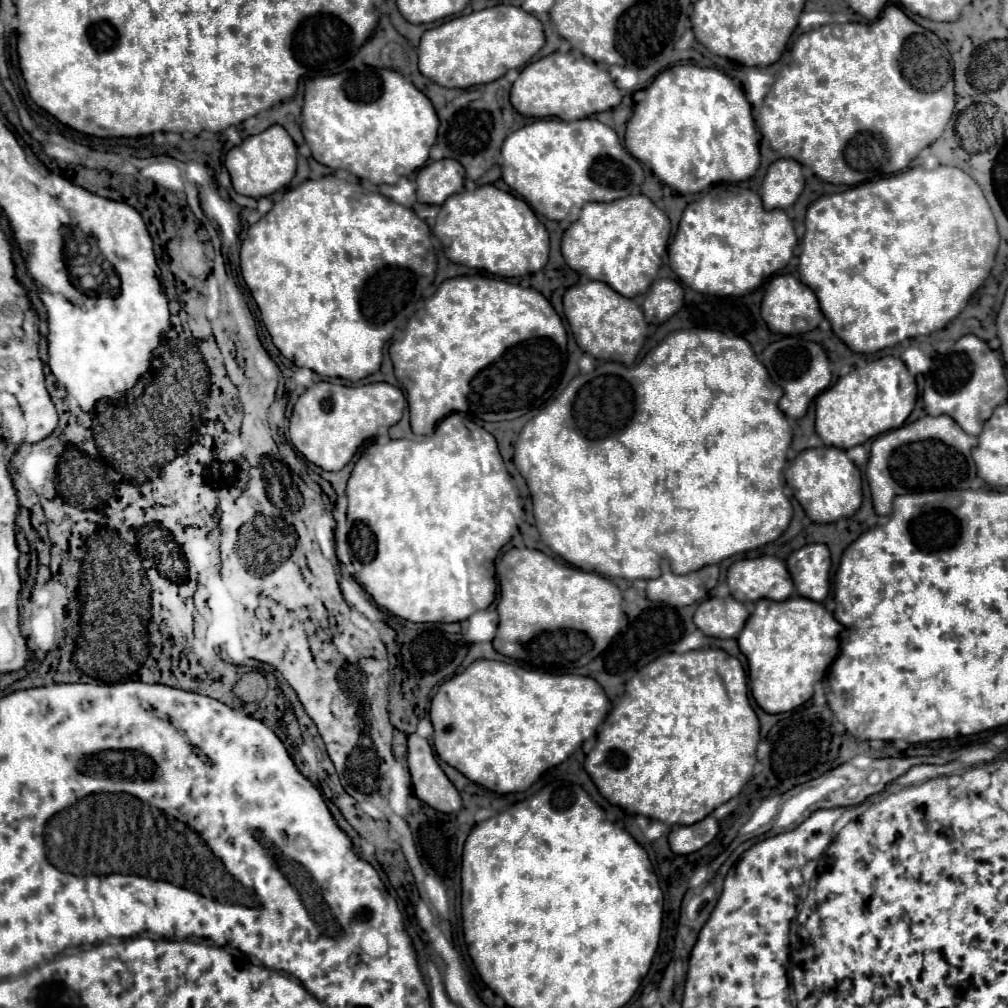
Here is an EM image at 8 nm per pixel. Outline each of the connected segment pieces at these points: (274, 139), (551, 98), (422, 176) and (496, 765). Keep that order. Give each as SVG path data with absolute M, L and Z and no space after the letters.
M269 126L265 132L249 136L241 146L227 152L225 166L231 174L233 188L251 198L271 196L273 192L287 186L297 172L297 148L293 138L287 134L283 126Z
M553 52L537 62L527 64L521 70L519 78L513 82L511 88L511 104L517 112L525 116L535 116L535 118L553 116L561 120L575 120L619 106L621 92L603 66L575 52L567 54Z
M457 160L429 162L417 172L417 200L423 204L443 204L451 194L463 190L463 176L465 170Z
M475 660L461 674L439 686L429 712L435 728L435 752L439 758L469 780L497 794L509 794L527 790L543 772L567 760L575 748L595 736L609 712L609 698L601 684L589 676L549 674L499 660Z

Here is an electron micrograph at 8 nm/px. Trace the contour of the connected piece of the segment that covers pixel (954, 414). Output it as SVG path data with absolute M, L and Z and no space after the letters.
M973 334L961 336L945 356L943 364L931 370L925 378L925 412L929 416L951 416L971 436L979 436L983 422L991 416L993 408L1003 402L1007 402L1007 378L1001 358L987 346L987 342Z

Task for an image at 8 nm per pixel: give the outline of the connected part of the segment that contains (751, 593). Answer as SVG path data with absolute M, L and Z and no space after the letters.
M759 556L735 562L727 572L731 596L739 602L757 602L759 598L787 600L795 592L785 564L775 556Z

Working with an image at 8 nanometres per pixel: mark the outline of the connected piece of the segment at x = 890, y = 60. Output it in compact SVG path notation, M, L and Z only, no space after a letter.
M893 4L873 24L819 26L793 42L789 62L763 100L757 126L779 156L799 160L825 182L855 186L879 180L903 170L923 148L943 134L951 120L955 94L953 68L947 56L947 48L935 34L915 24Z

